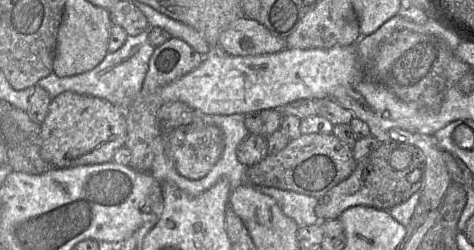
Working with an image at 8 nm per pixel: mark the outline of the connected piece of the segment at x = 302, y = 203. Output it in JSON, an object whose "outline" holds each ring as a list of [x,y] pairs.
{"outline":[[[253,187],[273,198],[282,212],[294,220],[299,228],[322,222],[315,213],[315,207],[318,203],[318,199],[315,197],[271,187]]]}

